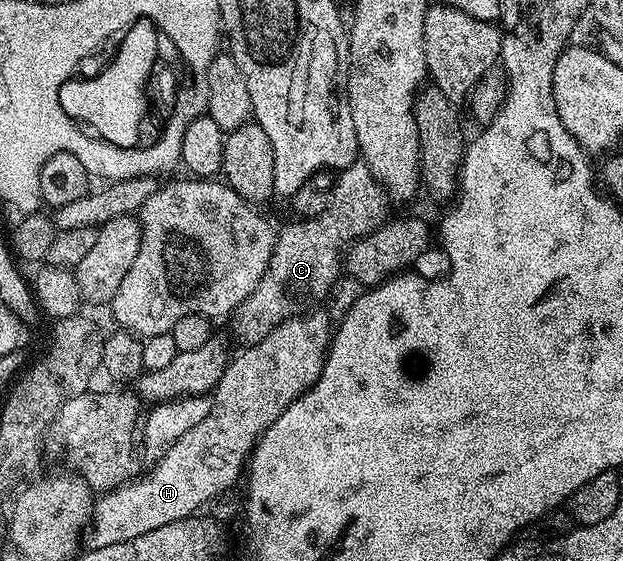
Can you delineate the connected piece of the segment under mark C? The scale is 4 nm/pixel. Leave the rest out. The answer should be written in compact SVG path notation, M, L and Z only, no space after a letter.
M356 161L350 163L342 171L338 172L335 184L331 190L331 203L316 219L306 221L294 221L284 231L278 232L273 257L269 257L269 269L261 277L257 289L241 301L241 305L230 316L231 331L243 342L243 345L259 343L274 327L281 325L287 319L310 312L331 291L339 271L341 275L341 264L345 259L345 252L356 239L363 239L369 233L388 222L387 203L389 196L383 184L373 177L373 173L367 168L366 163Z

